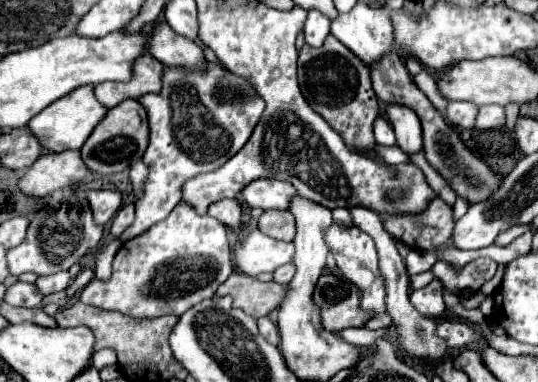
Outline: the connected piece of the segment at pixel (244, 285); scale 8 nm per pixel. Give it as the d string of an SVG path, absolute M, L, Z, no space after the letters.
M234 272L224 284L220 284L216 296L232 296L234 306L240 306L246 314L260 318L278 310L286 292L288 286L276 282L256 282L250 276Z

